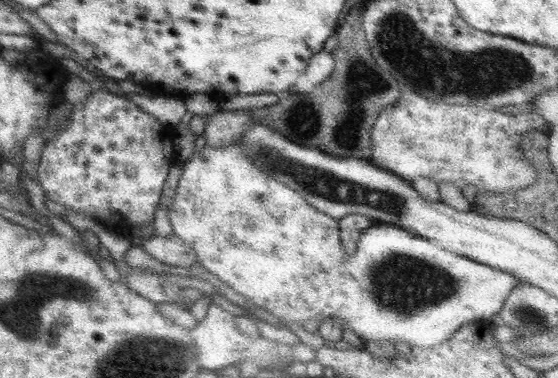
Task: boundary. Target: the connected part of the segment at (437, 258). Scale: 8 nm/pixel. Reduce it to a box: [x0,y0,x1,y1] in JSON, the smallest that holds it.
[167,143,525,349]

